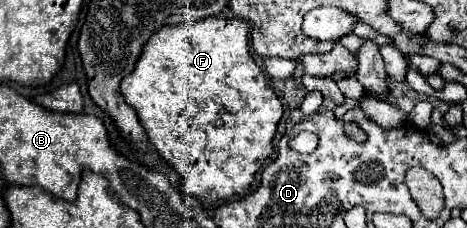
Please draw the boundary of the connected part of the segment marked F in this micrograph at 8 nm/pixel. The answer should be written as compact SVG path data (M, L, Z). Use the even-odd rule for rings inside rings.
M207 17L195 23L183 23L183 25L165 25L161 27L143 47L143 53L133 69L131 75L127 75L121 83L121 93L125 97L125 101L135 109L141 127L145 129L149 141L155 145L155 149L159 151L159 155L175 169L175 171L183 177L180 180L180 189L182 192L189 194L193 199L197 199L203 205L213 205L213 203L221 203L233 197L243 197L251 183L255 181L255 173L263 167L263 163L271 157L273 153L273 137L277 133L277 123L283 115L283 105L279 101L279 97L275 95L275 91L267 85L263 71L255 65L253 57L249 55L249 25L245 25L245 21L241 21L239 17L233 19L221 19L221 17Z

